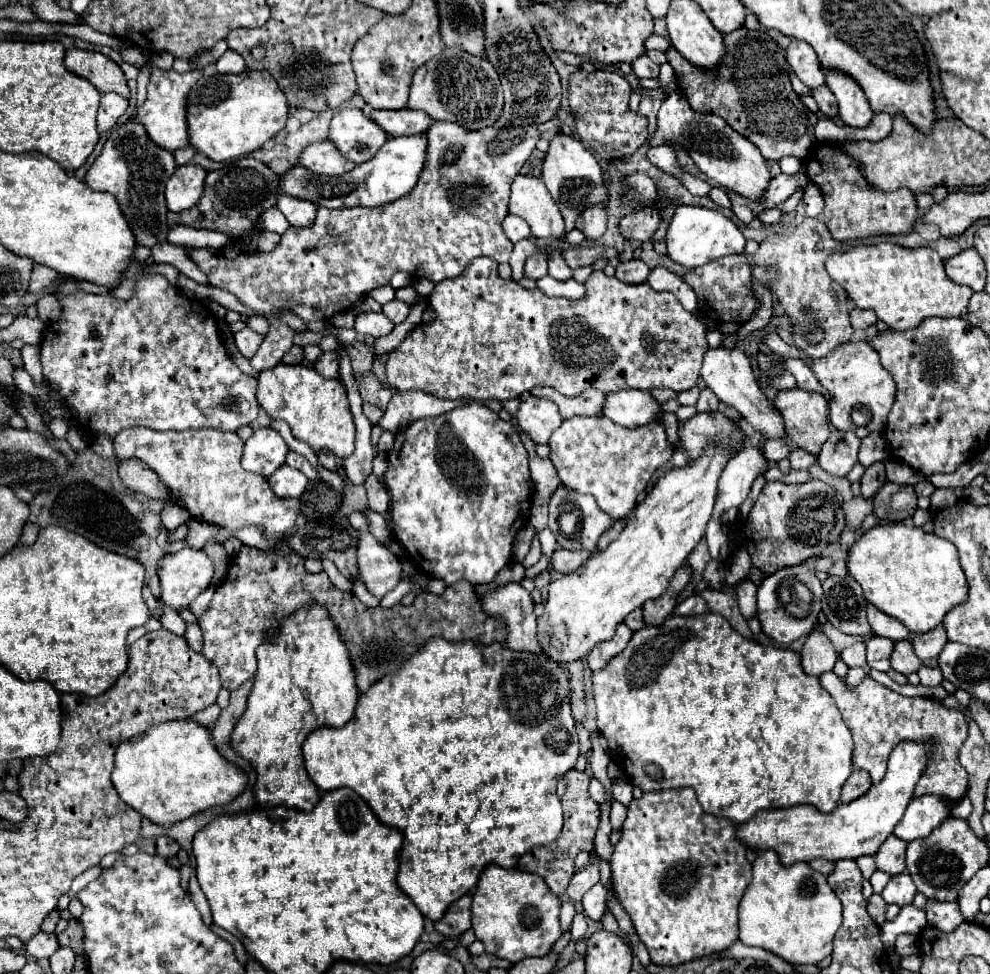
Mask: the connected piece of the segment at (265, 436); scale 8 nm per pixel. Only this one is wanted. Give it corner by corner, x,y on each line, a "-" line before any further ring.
262,427
256,429
252,437
244,443
242,467
262,477
270,477
278,467
284,465
286,453
288,447
280,433
272,427

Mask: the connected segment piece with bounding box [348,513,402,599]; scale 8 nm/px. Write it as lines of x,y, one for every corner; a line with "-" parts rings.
350,513
348,521
352,523
352,527
360,531
360,545
358,545
360,579
374,597
382,599
400,583
402,565
386,547
382,547
368,533
368,525
362,513

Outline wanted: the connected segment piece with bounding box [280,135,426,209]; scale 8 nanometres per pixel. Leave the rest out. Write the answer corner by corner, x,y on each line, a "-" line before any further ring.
426,135
390,137
384,143
384,147
376,153
376,157
372,157
362,165
356,165
352,171
340,177
320,177
304,169
302,165
292,165
286,173
280,175
280,193
308,199
314,205
328,209
378,207
410,193
424,167
424,157
426,157

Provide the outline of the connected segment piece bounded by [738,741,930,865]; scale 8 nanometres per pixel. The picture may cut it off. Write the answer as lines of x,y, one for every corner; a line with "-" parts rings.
902,741
888,759
884,779
868,789
852,803
838,805
832,813
820,813
812,805
796,805
790,809
768,809
756,813
750,821
738,827
738,837
758,851
774,849
784,865
812,859
858,859
876,853
880,845
892,835
904,809
914,799
916,781
930,761
930,741

